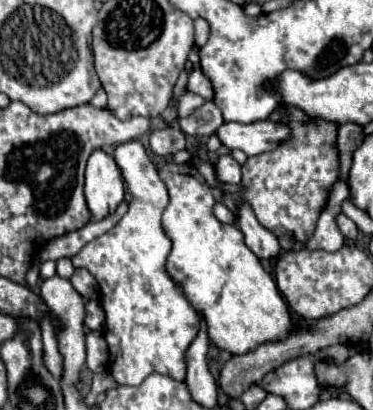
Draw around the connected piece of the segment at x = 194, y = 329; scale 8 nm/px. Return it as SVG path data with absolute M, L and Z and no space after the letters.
M139 140L119 144L113 158L131 194L129 210L109 232L85 244L71 262L75 268L89 270L99 284L101 304L107 314L103 332L109 344L107 366L115 382L139 386L153 372L185 380L183 352L199 332L199 318L179 284L165 270L171 240L161 228L161 214L169 194Z

